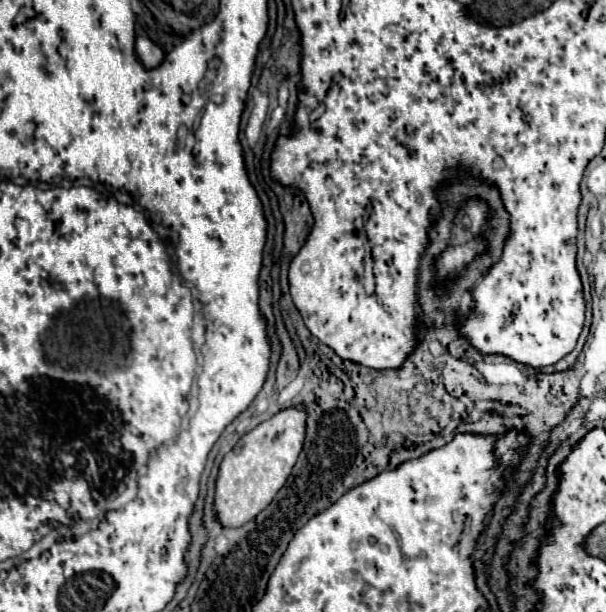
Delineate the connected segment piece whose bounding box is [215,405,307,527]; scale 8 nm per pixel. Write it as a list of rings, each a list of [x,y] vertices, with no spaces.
[[[303,405],[289,407],[275,413],[271,419],[257,425],[253,431],[245,433],[241,441],[229,451],[219,467],[215,509],[217,517],[225,527],[239,527],[261,513],[285,485],[293,465],[305,443],[307,411]]]

